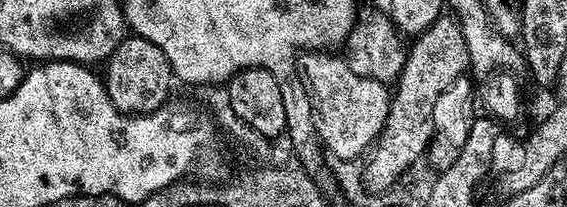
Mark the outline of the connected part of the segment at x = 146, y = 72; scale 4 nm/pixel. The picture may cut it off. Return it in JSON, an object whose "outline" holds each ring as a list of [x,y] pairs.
{"outline":[[[126,35],[115,51],[104,62],[103,84],[111,103],[121,113],[150,113],[170,100],[169,81],[174,80],[173,68],[167,63],[167,55],[147,39]]]}

